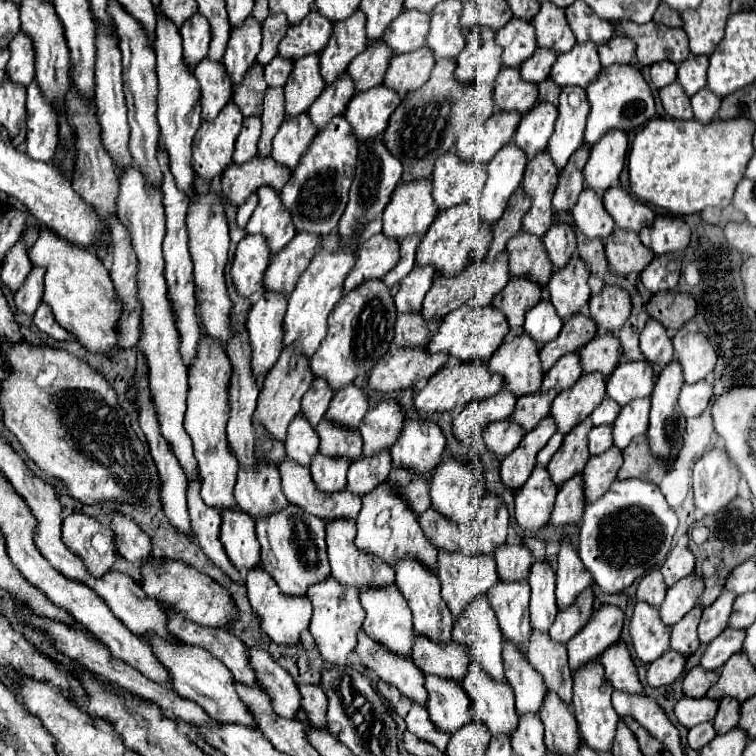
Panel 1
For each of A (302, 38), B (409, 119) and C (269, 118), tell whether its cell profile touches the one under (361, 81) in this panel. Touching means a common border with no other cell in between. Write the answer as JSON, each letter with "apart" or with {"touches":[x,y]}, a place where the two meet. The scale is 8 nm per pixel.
{"A":"apart","B":"apart","C":"apart"}

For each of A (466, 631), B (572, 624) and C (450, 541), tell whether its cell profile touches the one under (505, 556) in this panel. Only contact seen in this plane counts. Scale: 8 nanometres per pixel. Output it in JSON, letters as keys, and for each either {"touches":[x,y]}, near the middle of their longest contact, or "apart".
{"A":"apart","B":"apart","C":"apart"}

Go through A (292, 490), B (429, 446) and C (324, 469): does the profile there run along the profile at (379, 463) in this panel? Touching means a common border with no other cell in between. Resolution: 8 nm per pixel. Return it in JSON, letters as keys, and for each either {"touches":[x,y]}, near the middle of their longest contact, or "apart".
{"A":{"touches":[353,491]},"B":{"touches":[391,457]},"C":{"touches":[346,475]}}

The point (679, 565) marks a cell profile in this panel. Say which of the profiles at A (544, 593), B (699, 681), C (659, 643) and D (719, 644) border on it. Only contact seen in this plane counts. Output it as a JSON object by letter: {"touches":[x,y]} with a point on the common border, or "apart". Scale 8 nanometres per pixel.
{"A":"apart","B":"apart","C":"apart","D":"apart"}

